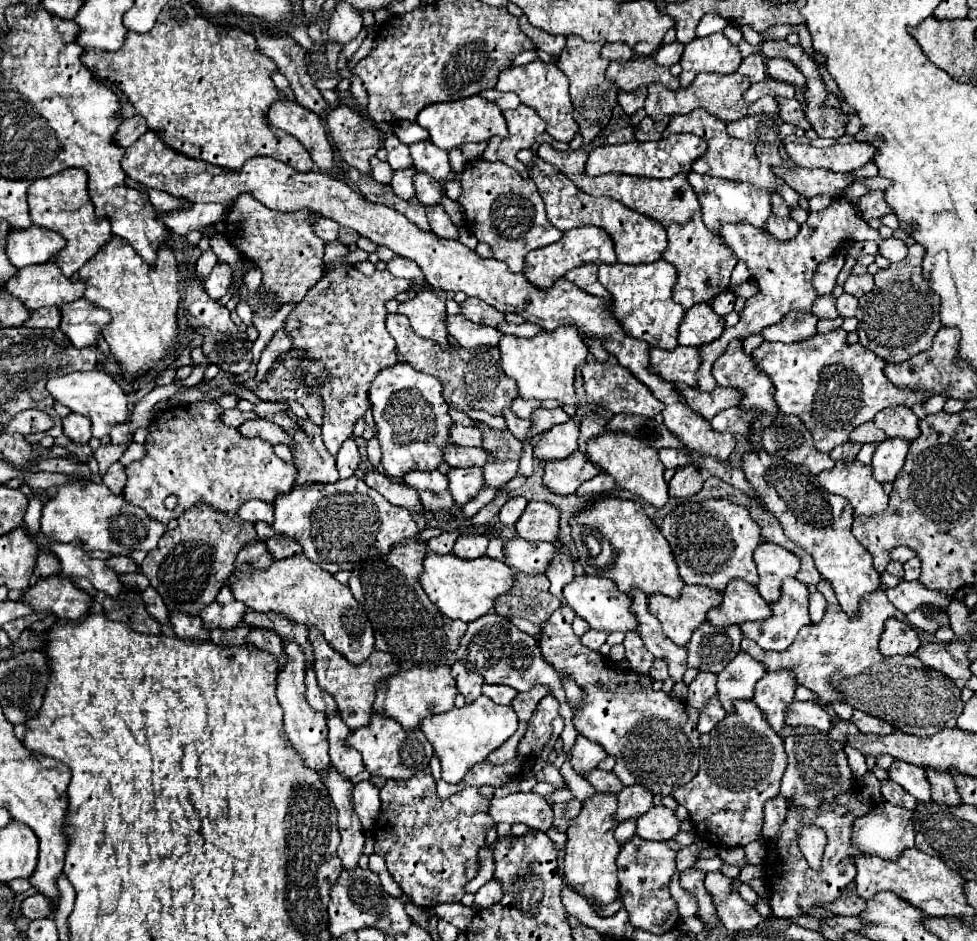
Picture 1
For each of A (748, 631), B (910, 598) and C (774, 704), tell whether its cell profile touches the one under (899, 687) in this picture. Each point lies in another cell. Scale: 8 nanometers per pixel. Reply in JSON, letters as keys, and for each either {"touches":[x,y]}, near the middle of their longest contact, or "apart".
{"A":{"touches":[776,650]},"B":{"touches":[890,600]},"C":{"touches":[788,669]}}

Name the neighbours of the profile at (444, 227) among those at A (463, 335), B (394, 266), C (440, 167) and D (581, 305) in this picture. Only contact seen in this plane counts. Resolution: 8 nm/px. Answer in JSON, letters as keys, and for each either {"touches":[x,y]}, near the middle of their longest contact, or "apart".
{"A":"apart","B":"apart","C":"apart","D":{"touches":[442,237]}}

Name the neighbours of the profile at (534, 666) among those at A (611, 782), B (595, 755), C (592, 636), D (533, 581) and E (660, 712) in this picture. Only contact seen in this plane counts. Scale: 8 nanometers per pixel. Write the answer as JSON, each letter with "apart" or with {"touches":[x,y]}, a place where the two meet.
{"A":{"touches":[588,782]},"B":{"touches":[569,758]},"C":"apart","D":{"touches":[499,614]},"E":{"touches":[544,659]}}

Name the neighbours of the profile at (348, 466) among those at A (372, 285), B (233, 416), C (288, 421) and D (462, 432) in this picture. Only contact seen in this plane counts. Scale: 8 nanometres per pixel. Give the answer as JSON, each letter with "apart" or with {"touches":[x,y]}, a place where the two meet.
{"A":{"touches":[341,445]},"B":"apart","C":{"touches":[336,468]},"D":"apart"}

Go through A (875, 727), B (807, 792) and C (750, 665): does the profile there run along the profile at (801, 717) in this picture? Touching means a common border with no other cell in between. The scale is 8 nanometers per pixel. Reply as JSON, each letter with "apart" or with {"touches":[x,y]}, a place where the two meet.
{"A":"apart","B":{"touches":[812,727]},"C":"apart"}

